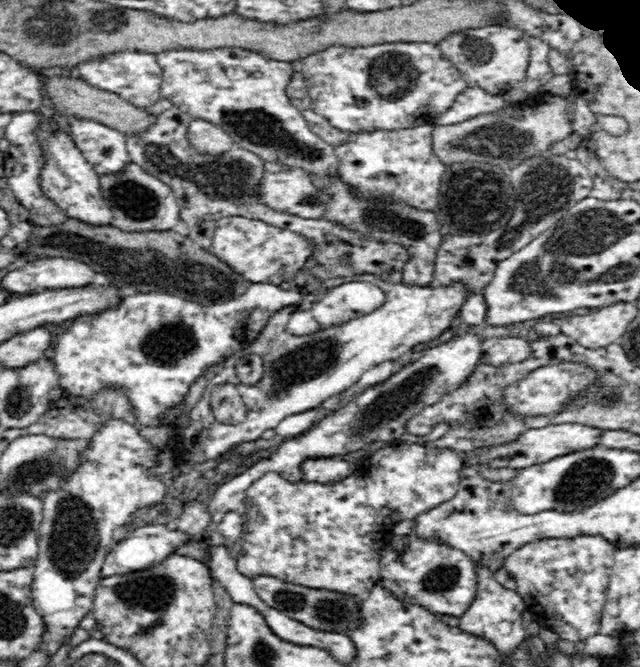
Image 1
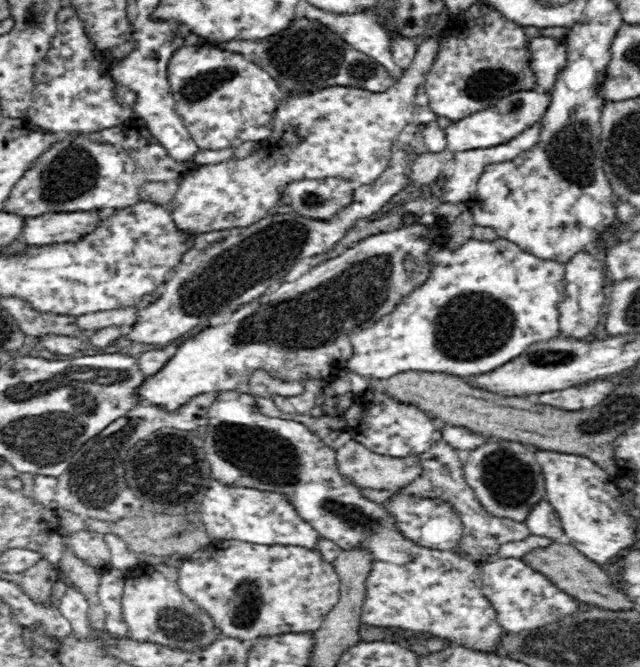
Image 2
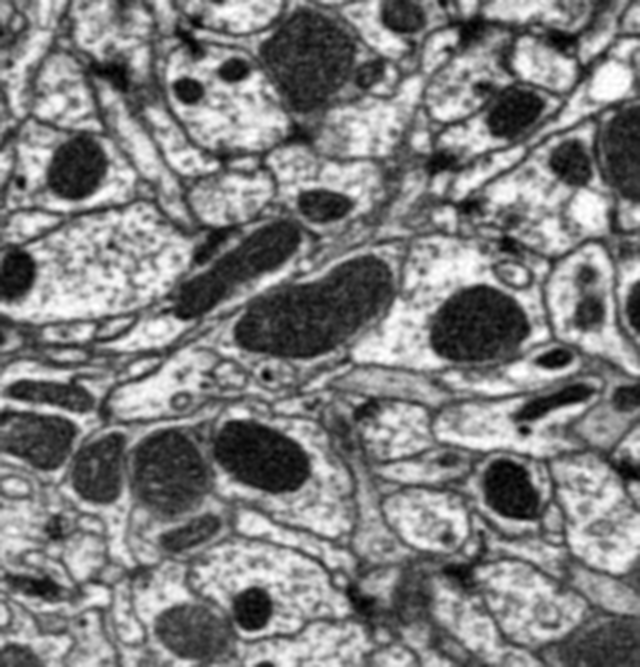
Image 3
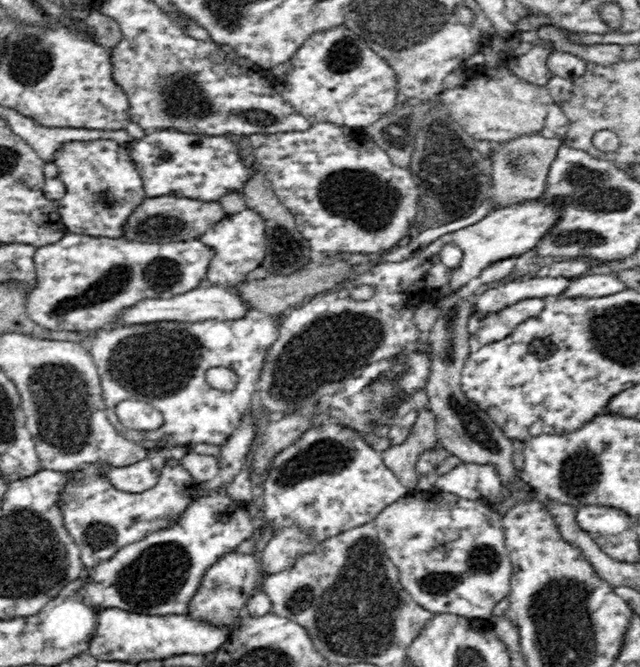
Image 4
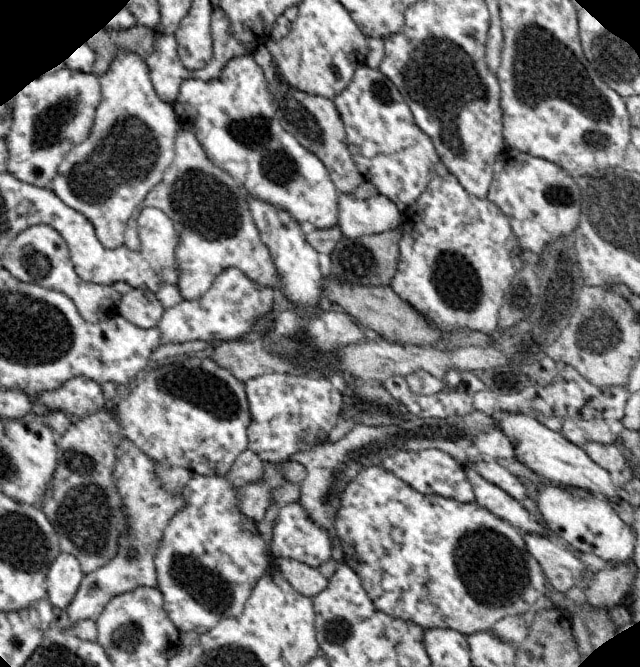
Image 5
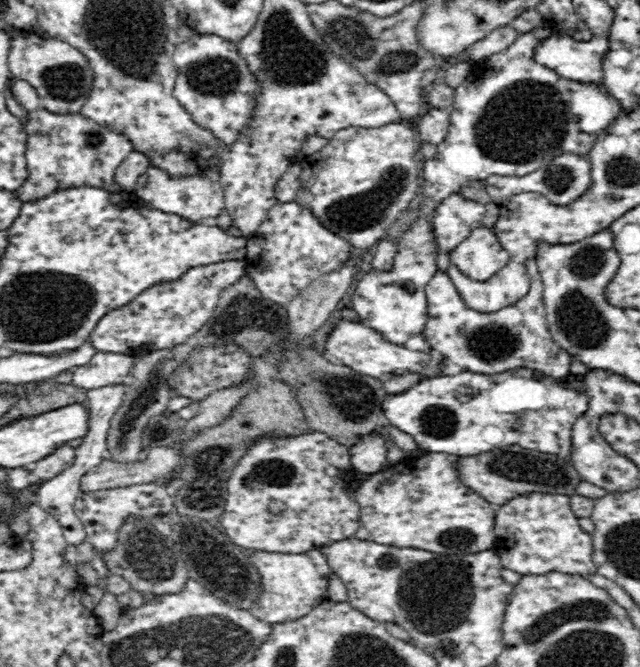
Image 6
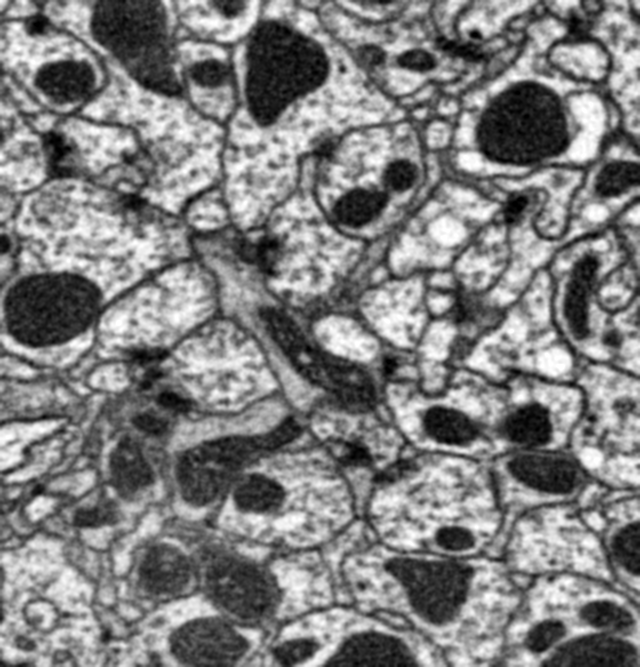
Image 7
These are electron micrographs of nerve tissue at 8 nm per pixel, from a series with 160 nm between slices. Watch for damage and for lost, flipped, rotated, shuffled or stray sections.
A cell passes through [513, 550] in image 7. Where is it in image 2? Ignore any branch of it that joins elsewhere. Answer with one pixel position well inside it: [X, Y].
[505, 476]

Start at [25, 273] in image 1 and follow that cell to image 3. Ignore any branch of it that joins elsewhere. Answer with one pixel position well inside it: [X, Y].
[535, 425]

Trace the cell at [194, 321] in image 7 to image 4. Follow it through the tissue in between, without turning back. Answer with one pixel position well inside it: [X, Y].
[494, 327]

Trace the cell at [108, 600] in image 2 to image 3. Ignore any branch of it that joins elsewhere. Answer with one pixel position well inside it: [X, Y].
[129, 629]

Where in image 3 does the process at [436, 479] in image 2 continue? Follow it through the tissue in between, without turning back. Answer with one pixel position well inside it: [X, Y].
[487, 544]

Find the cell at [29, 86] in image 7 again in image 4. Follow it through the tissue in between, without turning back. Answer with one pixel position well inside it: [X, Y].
[612, 530]

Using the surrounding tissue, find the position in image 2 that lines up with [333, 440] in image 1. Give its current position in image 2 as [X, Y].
[307, 227]

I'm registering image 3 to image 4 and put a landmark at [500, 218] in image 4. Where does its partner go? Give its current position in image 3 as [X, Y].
[126, 423]

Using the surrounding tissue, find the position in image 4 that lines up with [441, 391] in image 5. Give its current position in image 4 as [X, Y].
[436, 266]

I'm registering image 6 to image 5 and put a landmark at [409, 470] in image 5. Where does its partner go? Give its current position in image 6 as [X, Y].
[159, 308]

